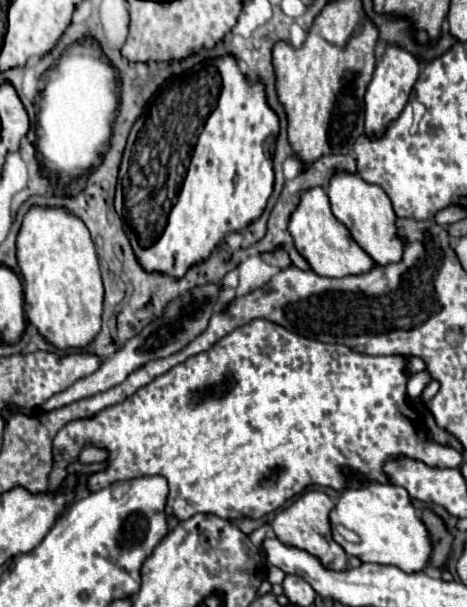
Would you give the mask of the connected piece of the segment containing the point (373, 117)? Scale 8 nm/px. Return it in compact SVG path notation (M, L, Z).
M386 46L380 62L376 64L372 82L366 88L366 134L380 136L388 122L398 118L402 108L406 106L410 92L420 74L420 60L400 46Z

